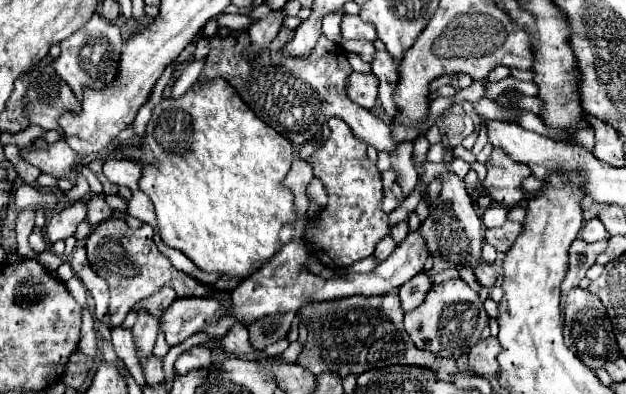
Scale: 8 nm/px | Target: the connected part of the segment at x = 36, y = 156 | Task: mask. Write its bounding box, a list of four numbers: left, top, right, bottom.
[21,139,77,179]

